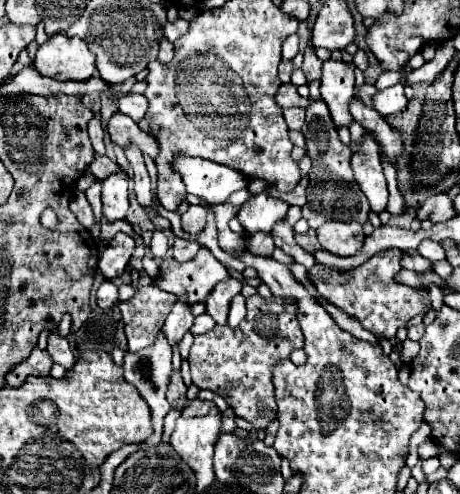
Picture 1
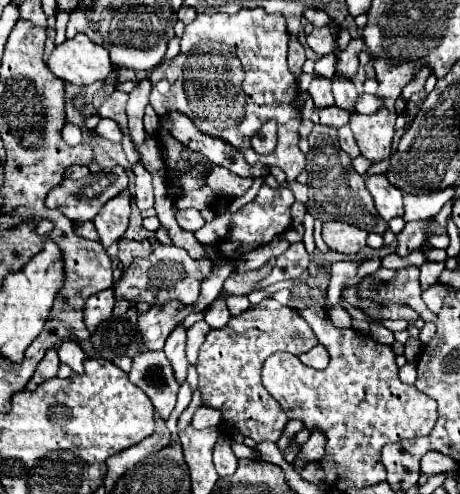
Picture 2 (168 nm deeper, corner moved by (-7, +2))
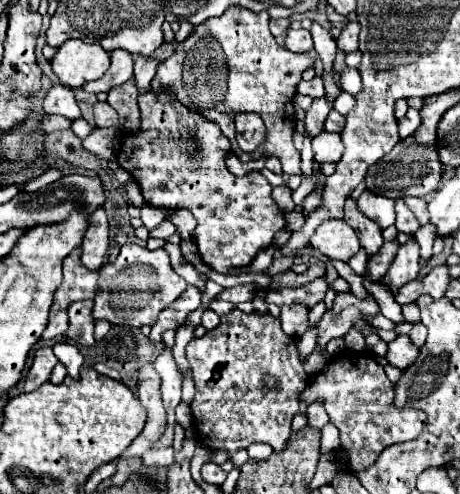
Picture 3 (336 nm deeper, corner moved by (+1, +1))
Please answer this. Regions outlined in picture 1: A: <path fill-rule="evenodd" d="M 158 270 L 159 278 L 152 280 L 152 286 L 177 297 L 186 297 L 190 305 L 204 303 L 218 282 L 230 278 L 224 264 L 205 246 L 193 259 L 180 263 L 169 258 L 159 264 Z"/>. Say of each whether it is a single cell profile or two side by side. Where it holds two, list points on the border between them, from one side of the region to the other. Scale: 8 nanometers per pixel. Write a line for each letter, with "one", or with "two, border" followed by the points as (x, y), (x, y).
A: one

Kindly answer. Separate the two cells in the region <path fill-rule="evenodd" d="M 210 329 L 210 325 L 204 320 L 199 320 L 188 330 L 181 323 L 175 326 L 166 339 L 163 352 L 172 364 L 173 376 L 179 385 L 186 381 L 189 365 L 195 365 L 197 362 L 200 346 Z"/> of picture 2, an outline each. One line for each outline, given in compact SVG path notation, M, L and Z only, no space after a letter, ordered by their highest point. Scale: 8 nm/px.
M199 320L199 322L188 328L185 352L189 365L195 365L195 362L197 362L200 346L205 341L210 329L210 325L204 320Z
M181 323L172 330L163 348L164 355L168 357L169 363L172 364L173 376L175 376L179 385L182 385L186 381L189 368L189 361L185 352L186 342L187 330Z

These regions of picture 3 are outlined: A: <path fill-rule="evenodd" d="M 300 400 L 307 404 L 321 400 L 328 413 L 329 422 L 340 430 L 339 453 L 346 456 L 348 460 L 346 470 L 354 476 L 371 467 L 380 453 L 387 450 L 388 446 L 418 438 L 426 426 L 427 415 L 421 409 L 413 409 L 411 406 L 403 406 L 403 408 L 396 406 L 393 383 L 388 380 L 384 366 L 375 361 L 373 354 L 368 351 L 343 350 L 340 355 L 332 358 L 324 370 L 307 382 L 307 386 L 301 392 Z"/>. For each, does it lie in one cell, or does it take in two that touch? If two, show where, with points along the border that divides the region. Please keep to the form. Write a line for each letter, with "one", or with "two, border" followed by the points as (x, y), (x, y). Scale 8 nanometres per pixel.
A: one

